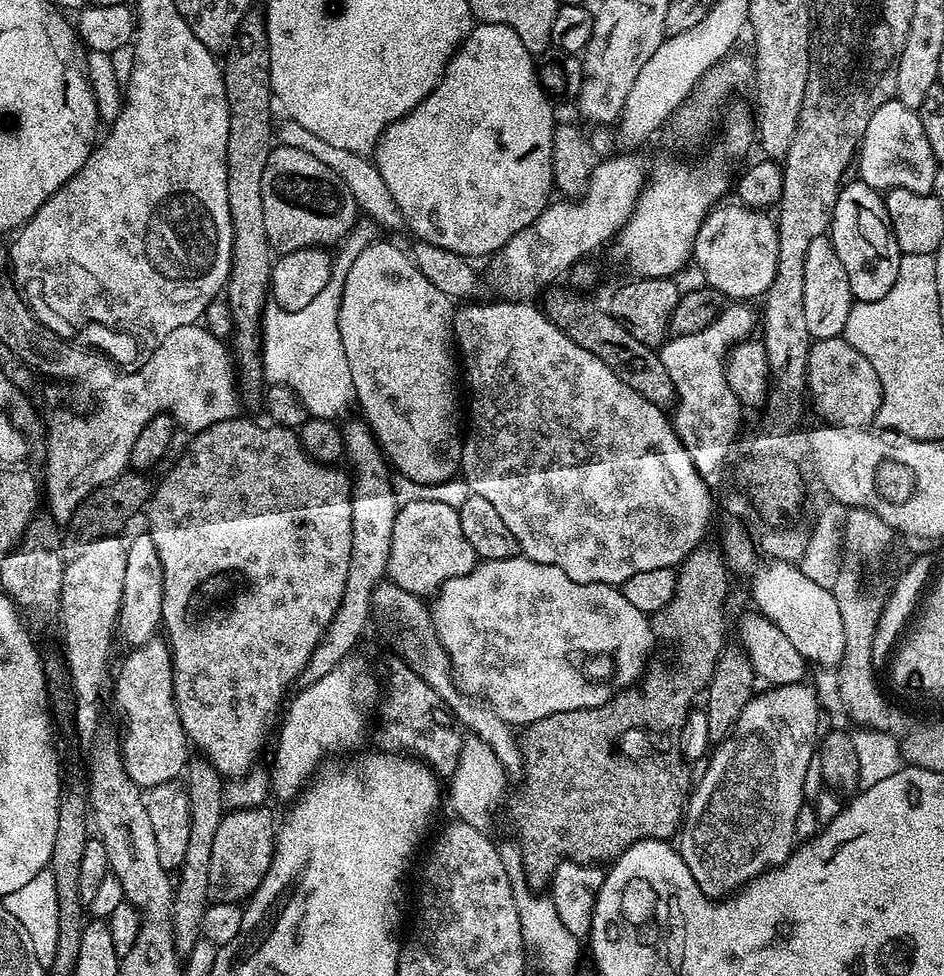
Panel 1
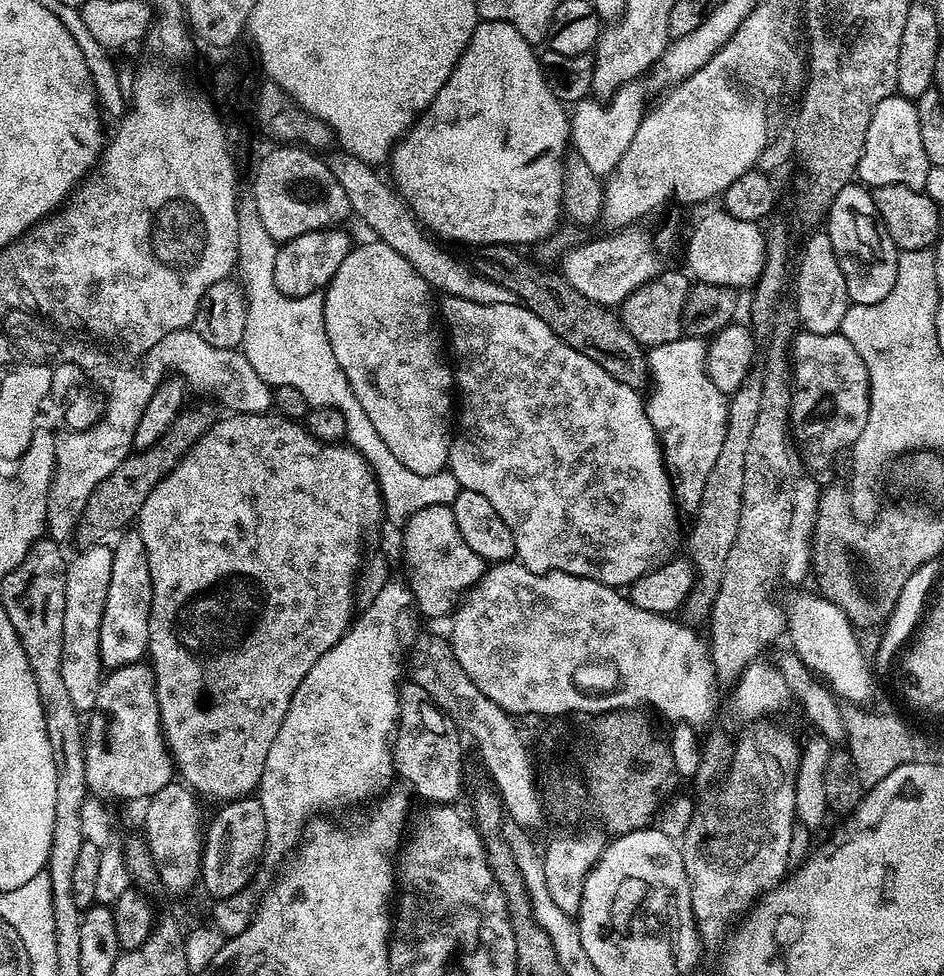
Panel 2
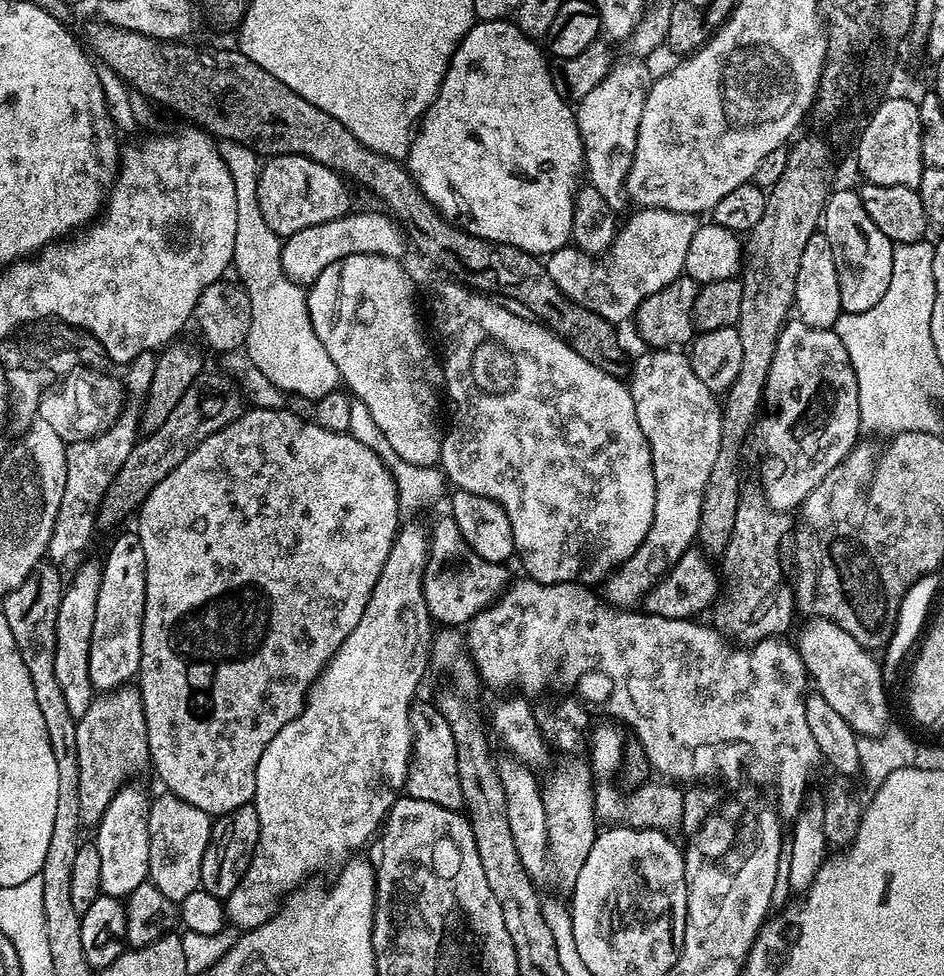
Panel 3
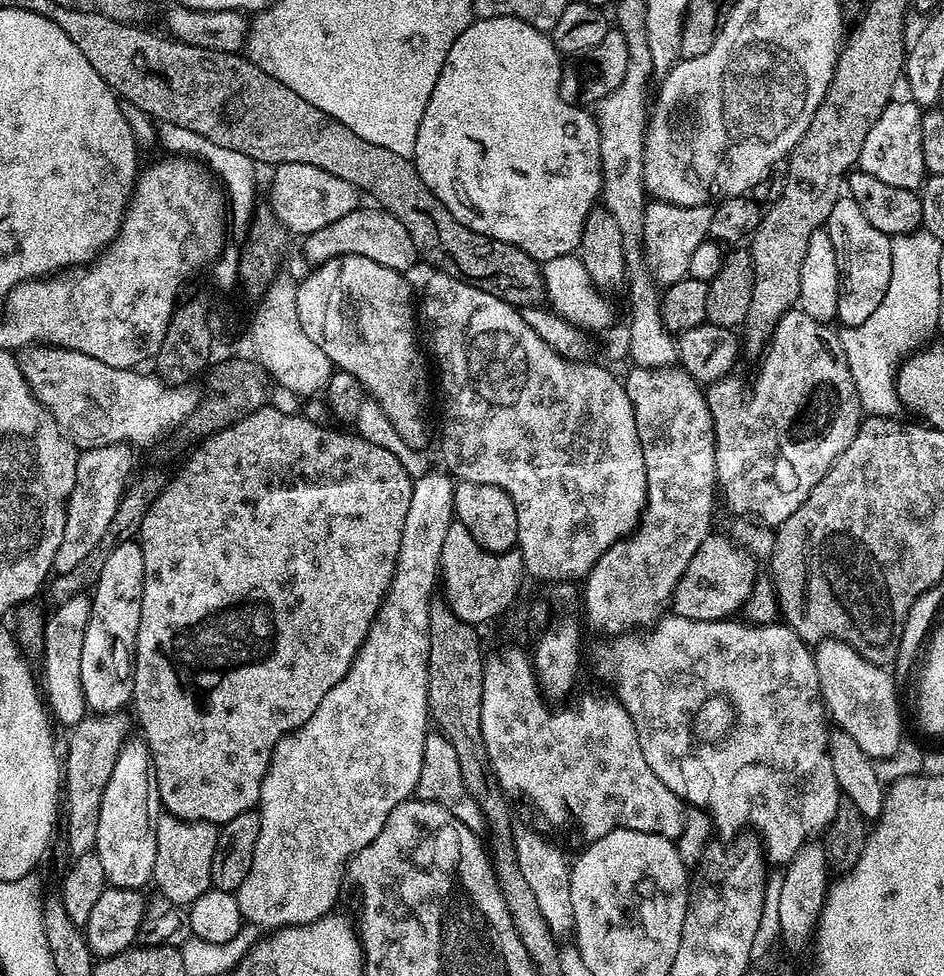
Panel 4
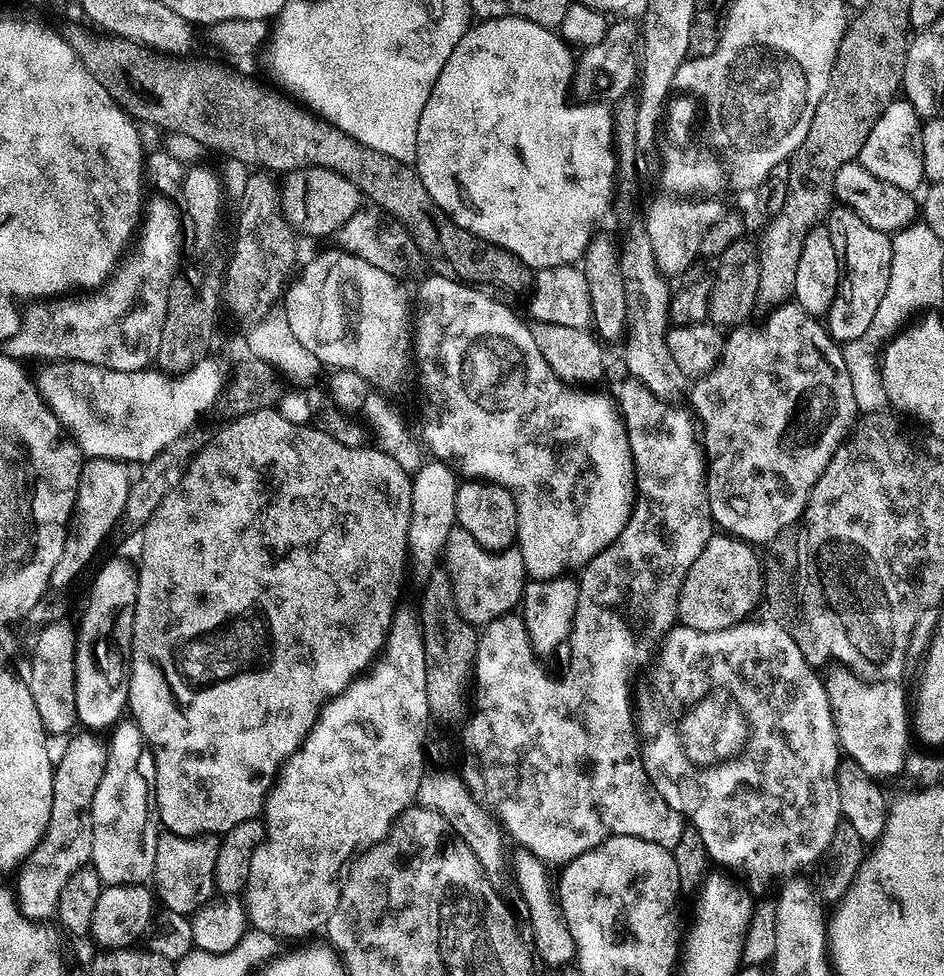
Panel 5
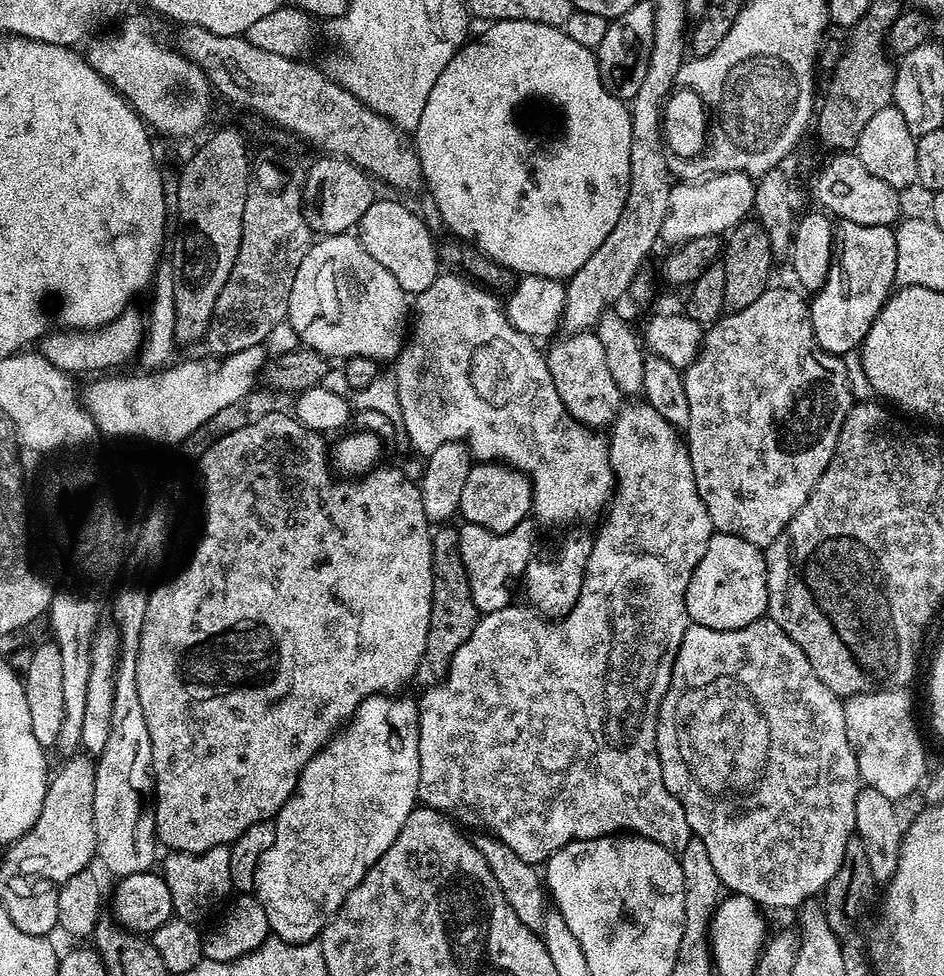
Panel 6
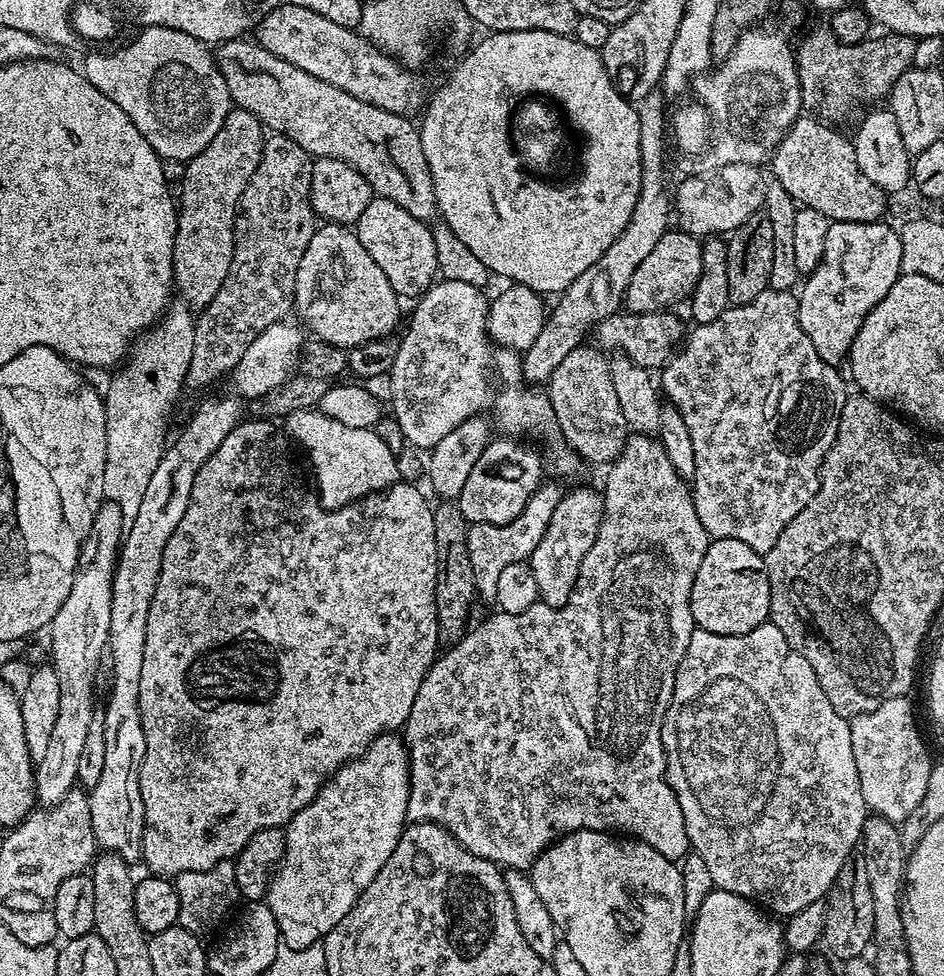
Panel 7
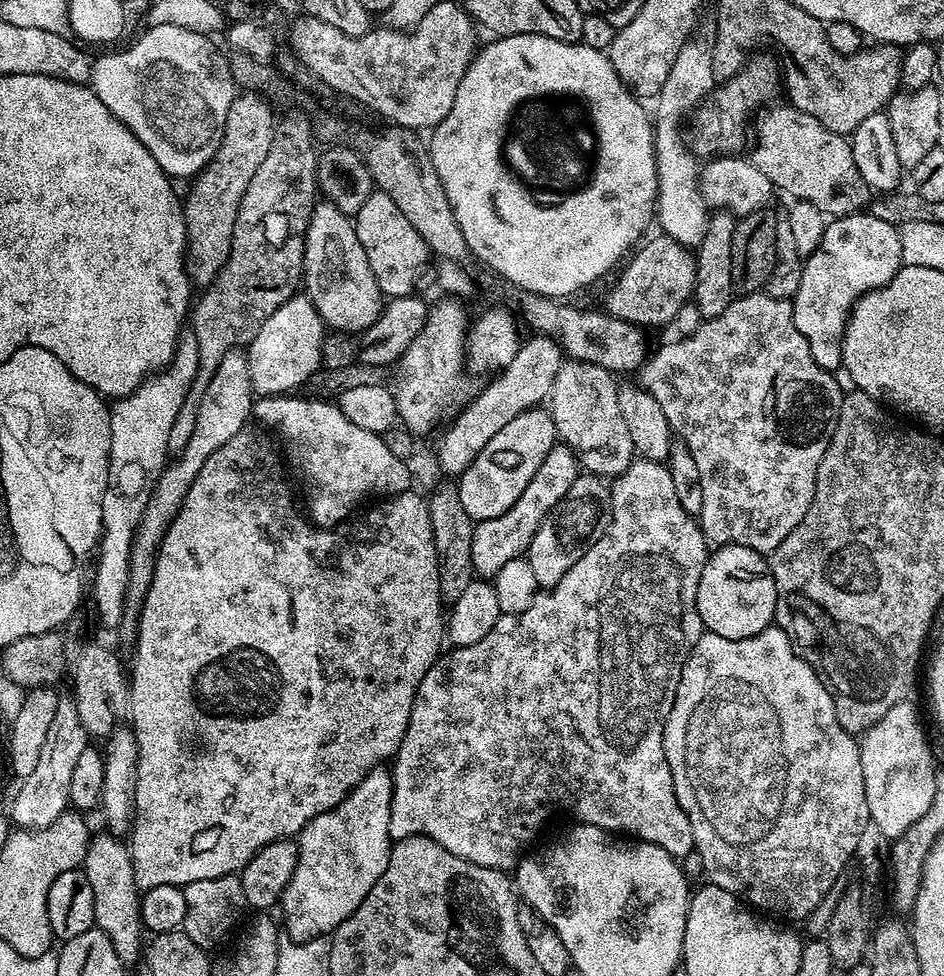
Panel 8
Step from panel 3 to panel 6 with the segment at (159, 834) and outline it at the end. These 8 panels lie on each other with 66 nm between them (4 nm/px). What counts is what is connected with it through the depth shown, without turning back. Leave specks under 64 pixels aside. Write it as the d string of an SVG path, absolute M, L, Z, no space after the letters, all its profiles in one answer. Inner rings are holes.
M223 844L195 854L169 851L167 855L162 875L166 886L170 886L172 911L179 919L199 925L200 920L206 919L215 910L216 903L224 899L227 901L228 892L233 891L230 878L230 847Z

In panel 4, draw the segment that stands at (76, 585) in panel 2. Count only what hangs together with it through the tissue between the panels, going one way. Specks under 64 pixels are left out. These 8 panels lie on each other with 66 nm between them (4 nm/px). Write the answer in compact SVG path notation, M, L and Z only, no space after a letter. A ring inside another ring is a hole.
M76 595L68 602L55 605L44 622L42 690L51 713L65 726L77 724L86 715L82 694L82 638L86 638L86 622L90 622L91 609L92 602L87 595Z

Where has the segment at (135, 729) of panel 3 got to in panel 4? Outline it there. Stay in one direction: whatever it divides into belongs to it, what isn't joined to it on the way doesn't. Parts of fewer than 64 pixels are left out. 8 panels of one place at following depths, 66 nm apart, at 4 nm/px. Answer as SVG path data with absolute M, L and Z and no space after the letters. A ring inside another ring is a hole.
M120 712L88 714L84 719L71 725L68 736L68 757L62 760L63 803L68 804L68 844L73 853L93 851L96 847L98 810L102 806L102 794L115 760L129 739L128 720Z

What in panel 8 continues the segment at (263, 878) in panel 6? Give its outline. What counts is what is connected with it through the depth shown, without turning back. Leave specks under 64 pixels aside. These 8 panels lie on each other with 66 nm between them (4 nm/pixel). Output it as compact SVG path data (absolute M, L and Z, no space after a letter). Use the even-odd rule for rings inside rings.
M377 766L338 806L318 814L300 831L298 866L294 866L294 874L278 905L279 911L284 911L282 928L290 940L303 942L327 937L362 906L374 882L382 878L392 853L391 801L392 773L387 767Z

